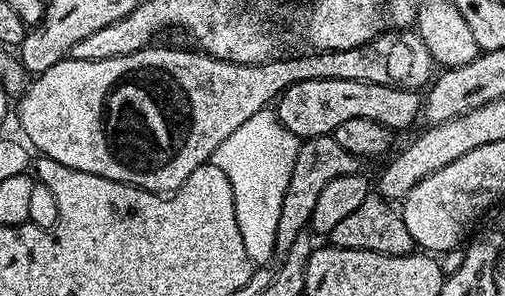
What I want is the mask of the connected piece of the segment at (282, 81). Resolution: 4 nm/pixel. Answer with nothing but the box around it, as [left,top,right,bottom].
[16,28,436,195]

